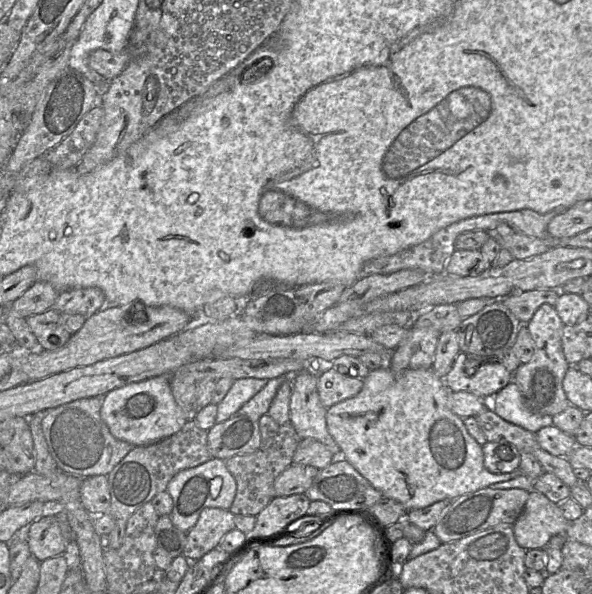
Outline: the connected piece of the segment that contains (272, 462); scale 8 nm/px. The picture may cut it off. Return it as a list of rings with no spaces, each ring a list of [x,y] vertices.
[[[267,413],[259,419],[259,428],[261,445],[257,451],[225,460],[237,485],[235,498],[229,508],[234,515],[257,516],[270,503],[275,497],[275,479],[292,464],[295,450],[302,440],[291,423],[279,424]]]

